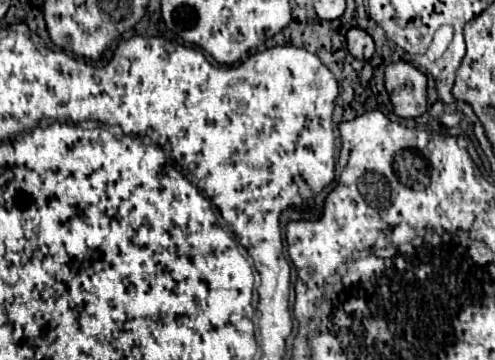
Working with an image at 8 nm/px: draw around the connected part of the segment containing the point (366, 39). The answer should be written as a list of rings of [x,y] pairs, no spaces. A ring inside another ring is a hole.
[[[352,28],[346,34],[346,42],[348,42],[348,50],[354,58],[358,58],[358,60],[370,60],[372,58],[374,42],[372,42],[368,32],[364,32],[360,28]]]

